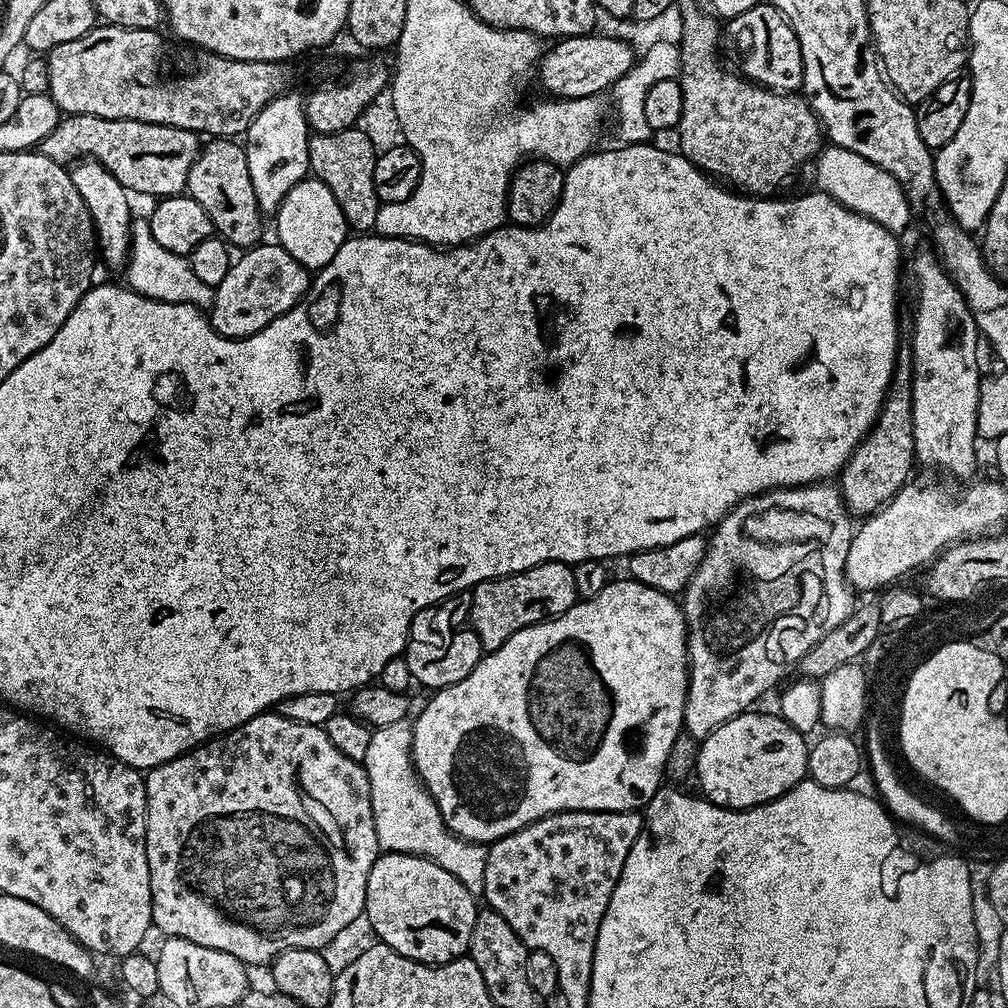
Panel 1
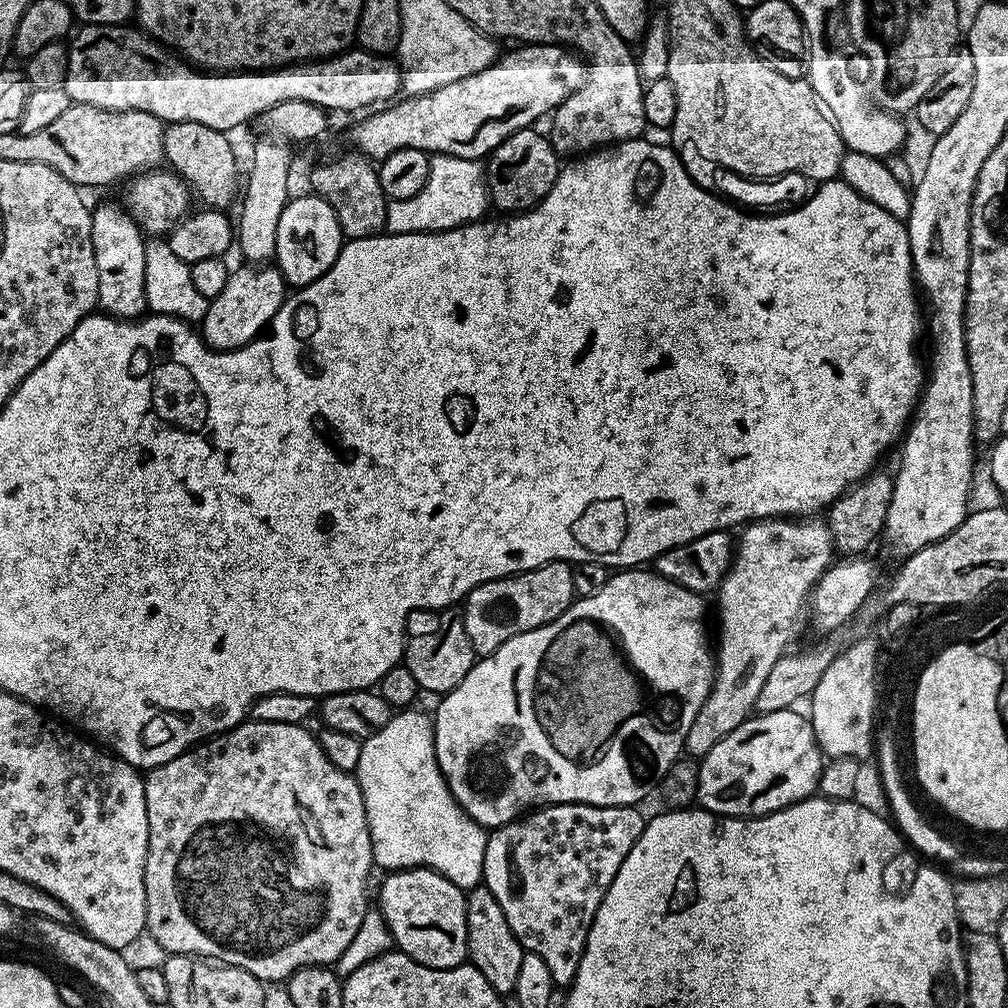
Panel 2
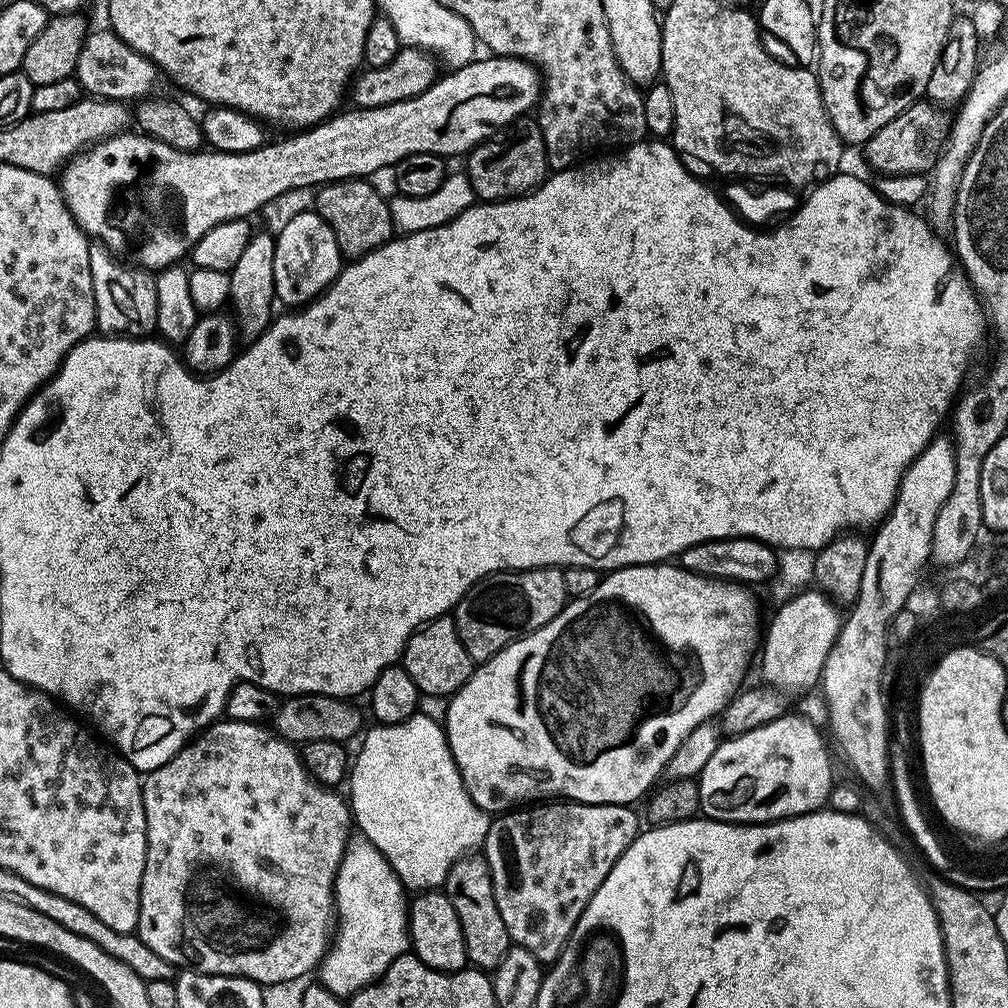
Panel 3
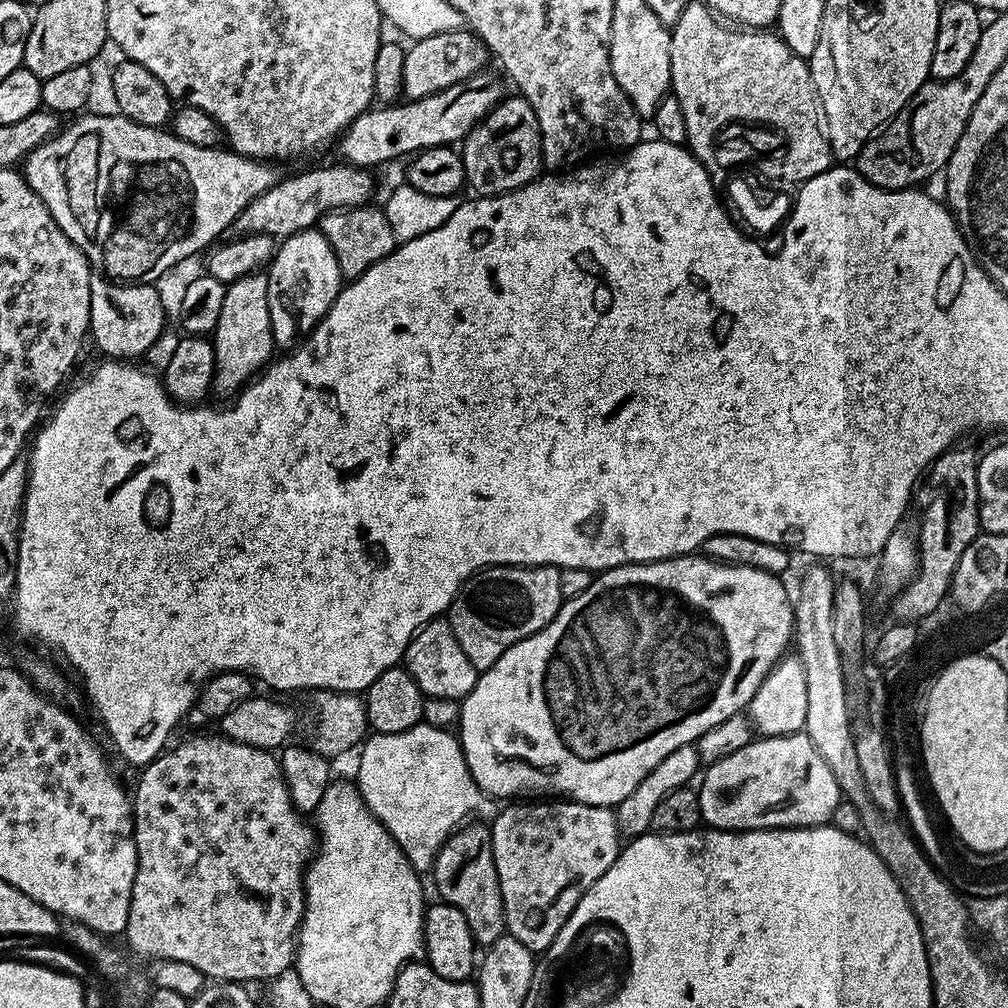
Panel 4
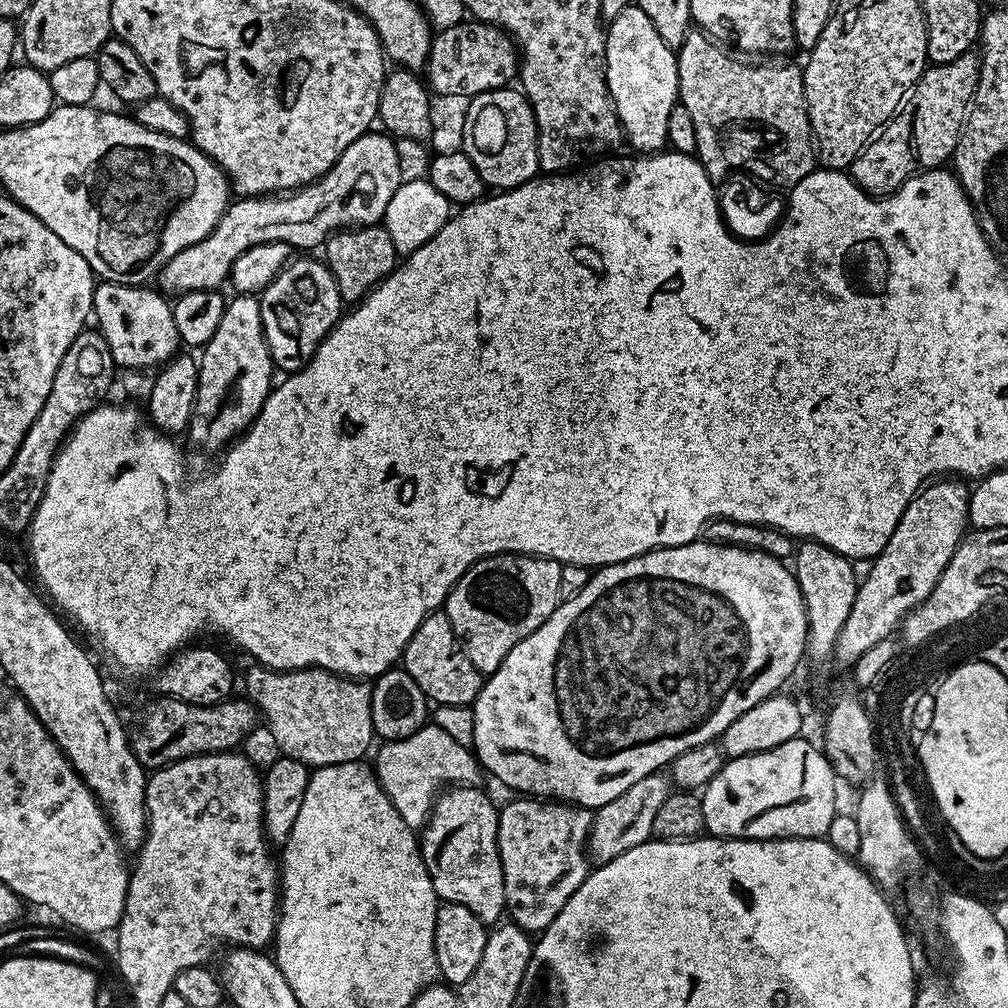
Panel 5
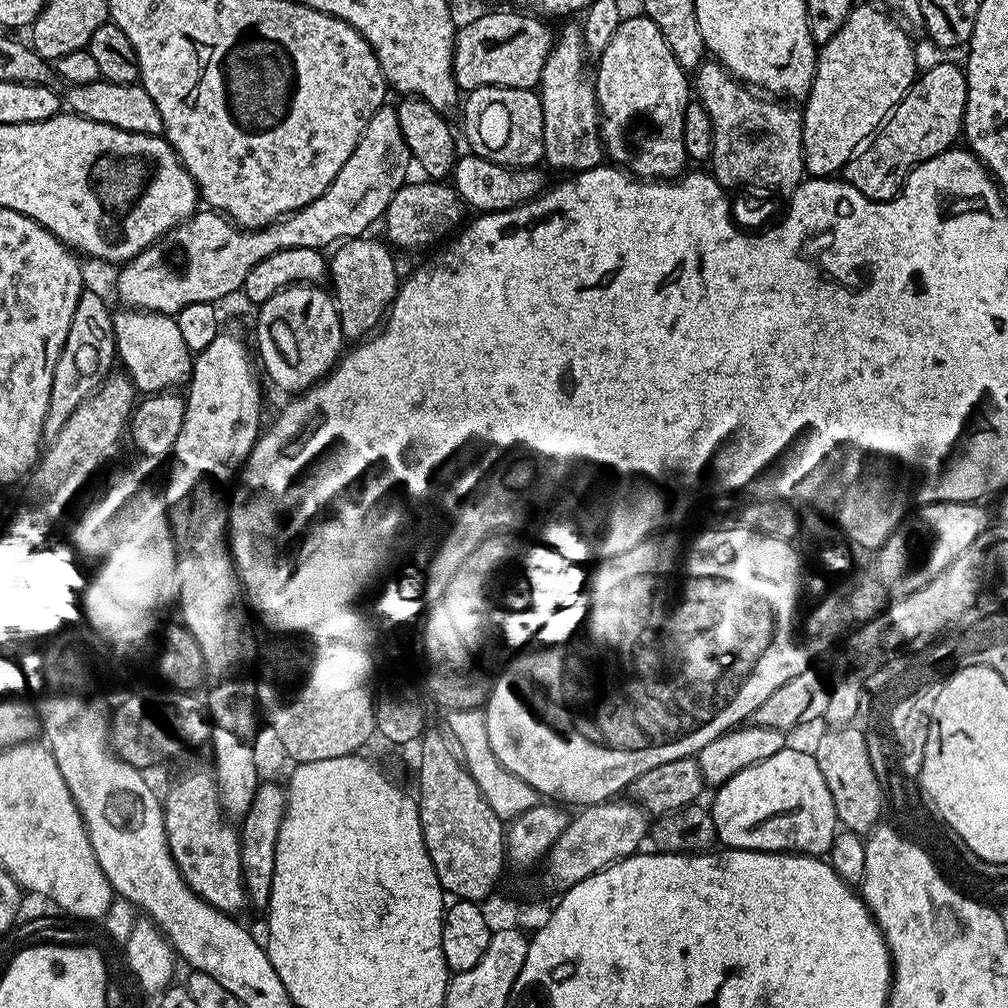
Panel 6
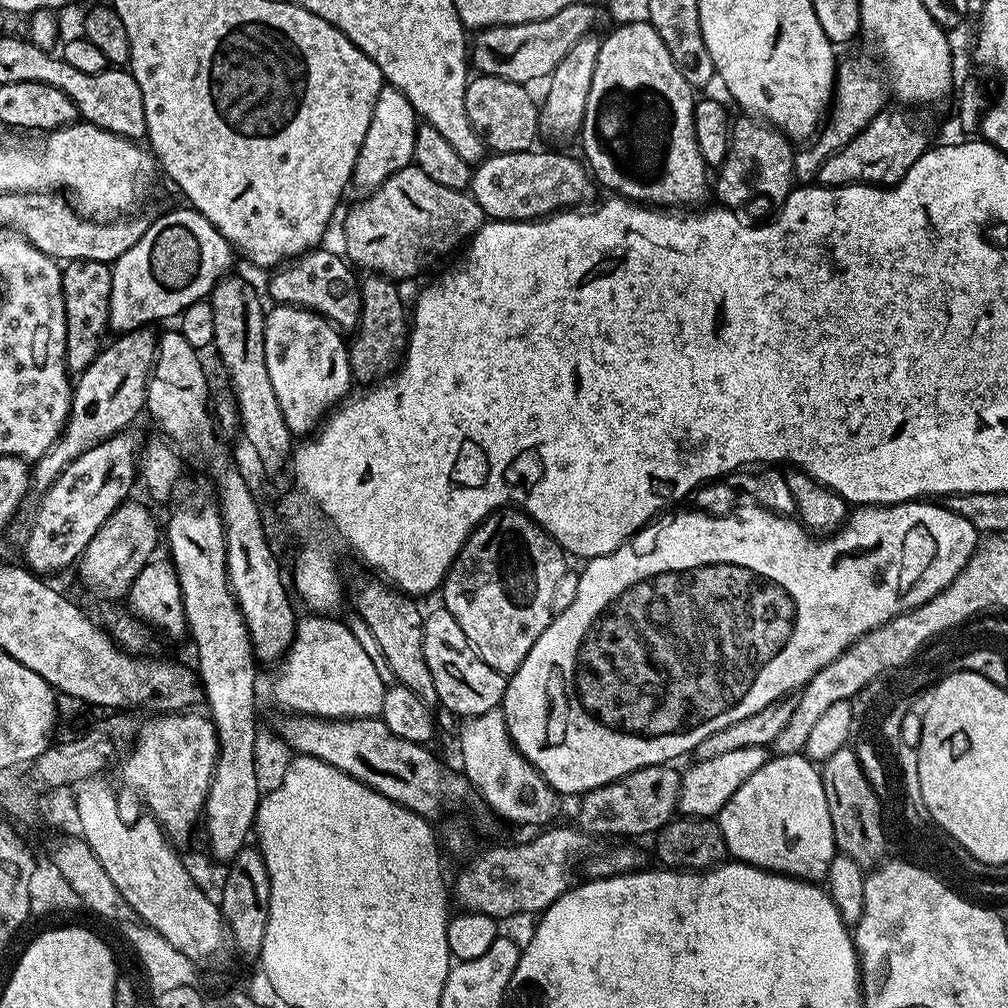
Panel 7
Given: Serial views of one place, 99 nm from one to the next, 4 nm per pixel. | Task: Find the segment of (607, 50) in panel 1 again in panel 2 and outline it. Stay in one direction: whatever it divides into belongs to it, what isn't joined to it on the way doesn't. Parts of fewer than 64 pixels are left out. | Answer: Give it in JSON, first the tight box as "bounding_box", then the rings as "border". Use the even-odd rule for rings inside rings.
{"bounding_box":[348,43,588,162],"border":[[[521,43],[519,46],[513,47],[516,48],[513,50],[513,52],[508,52],[503,55],[501,55],[494,63],[491,64],[491,66],[489,66],[489,68],[487,68],[486,70],[482,70],[481,72],[479,72],[478,74],[474,74],[473,76],[471,76],[470,78],[462,78],[461,80],[459,80],[458,82],[450,82],[450,86],[444,86],[442,88],[439,88],[438,90],[434,91],[434,92],[427,92],[426,94],[422,95],[422,96],[409,96],[407,98],[400,98],[397,99],[395,102],[389,103],[387,106],[381,107],[379,110],[373,111],[371,114],[368,115],[372,115],[373,116],[368,116],[365,118],[365,120],[360,120],[357,122],[356,125],[353,126],[352,129],[349,130],[348,132],[348,140],[351,145],[351,147],[353,149],[355,149],[355,151],[359,152],[361,156],[366,156],[368,157],[369,160],[373,161],[373,162],[379,162],[384,160],[385,158],[387,158],[390,154],[394,154],[395,152],[397,152],[398,150],[402,150],[403,148],[413,148],[414,150],[422,150],[423,152],[427,152],[429,154],[439,154],[442,156],[457,156],[458,158],[466,158],[467,160],[479,160],[479,161],[483,161],[485,158],[491,156],[492,151],[499,146],[499,144],[501,144],[502,142],[506,142],[506,138],[510,138],[510,134],[514,134],[515,132],[517,132],[518,130],[522,130],[523,128],[531,128],[533,127],[533,125],[535,125],[537,122],[535,120],[540,120],[545,117],[547,117],[549,114],[555,112],[556,107],[561,104],[562,102],[566,102],[566,98],[570,98],[570,94],[574,94],[575,92],[577,92],[579,90],[579,88],[582,87],[582,85],[584,85],[585,80],[587,80],[588,78],[588,69],[586,67],[585,61],[583,59],[581,59],[581,57],[579,55],[577,55],[577,53],[575,51],[569,50],[561,45],[558,44],[526,44],[526,43]]]}

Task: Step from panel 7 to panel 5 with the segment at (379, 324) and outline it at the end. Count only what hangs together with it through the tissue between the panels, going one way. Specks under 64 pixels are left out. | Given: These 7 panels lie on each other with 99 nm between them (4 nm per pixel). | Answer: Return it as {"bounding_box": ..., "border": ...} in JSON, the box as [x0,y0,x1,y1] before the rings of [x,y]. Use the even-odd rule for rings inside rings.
{"bounding_box":[322,223,398,306],"border":[[[379,223],[366,224],[359,228],[342,228],[332,233],[322,245],[322,256],[338,286],[341,301],[348,306],[363,300],[371,289],[395,270],[398,263],[394,242]]]}

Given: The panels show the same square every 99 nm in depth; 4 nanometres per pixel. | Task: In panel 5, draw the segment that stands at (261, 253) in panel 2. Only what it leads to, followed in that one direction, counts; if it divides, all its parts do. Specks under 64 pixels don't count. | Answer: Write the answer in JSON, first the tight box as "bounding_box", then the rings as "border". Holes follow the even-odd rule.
{"bounding_box":[186,294,274,453],"border":[[[236,294],[231,298],[229,304],[227,301],[223,305],[214,338],[199,353],[198,398],[192,423],[186,429],[186,436],[198,447],[216,453],[256,421],[274,387],[272,352],[264,337],[264,312],[256,301],[259,299],[252,294]]]}

